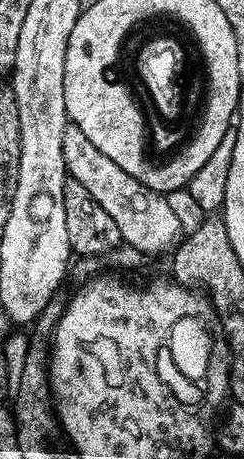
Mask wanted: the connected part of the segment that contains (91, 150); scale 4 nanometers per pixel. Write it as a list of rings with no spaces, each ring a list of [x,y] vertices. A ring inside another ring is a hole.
[[[68,125],[63,134],[63,155],[67,165],[67,173],[76,178],[85,188],[89,188],[89,196],[113,216],[117,223],[117,232],[121,232],[123,242],[126,245],[137,248],[145,256],[151,254],[163,254],[172,249],[180,241],[181,233],[177,217],[169,208],[166,197],[158,194],[156,190],[149,189],[145,184],[138,182],[125,168],[117,168],[113,160],[109,160],[93,143],[89,136],[81,132],[81,128]]]

